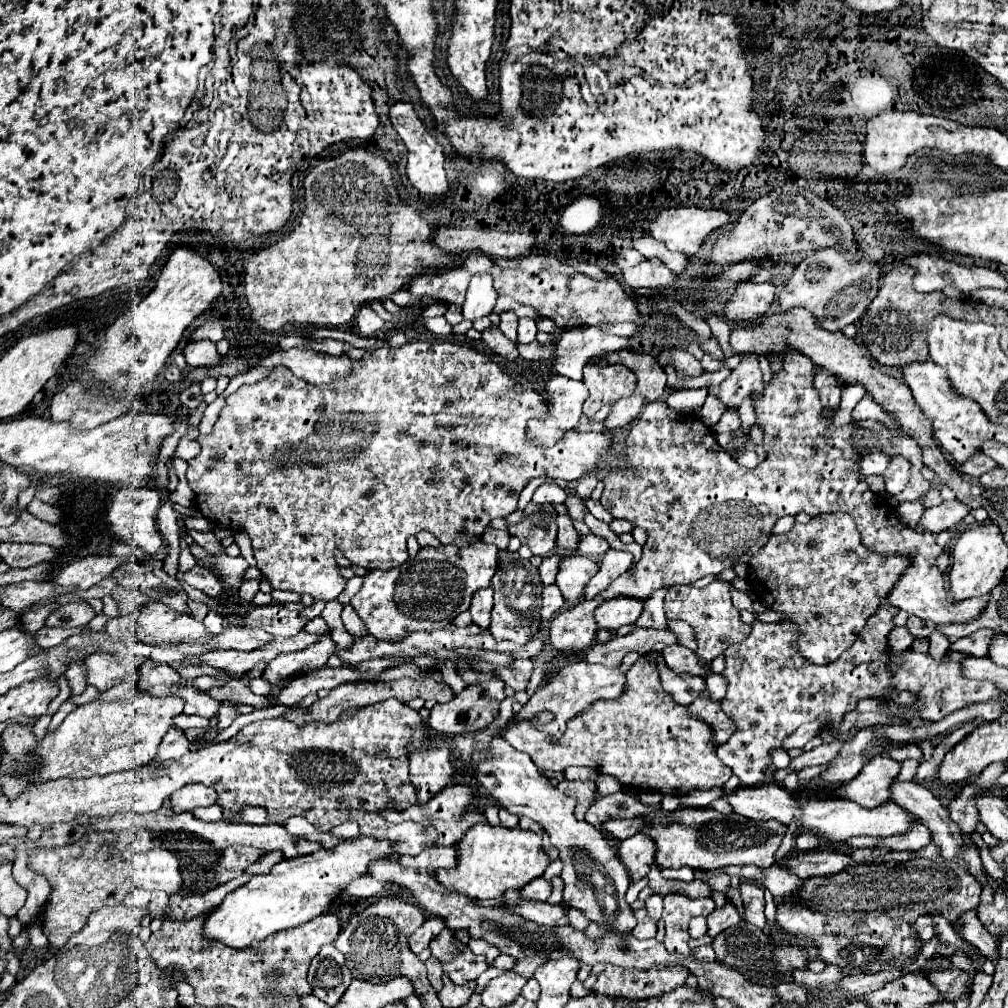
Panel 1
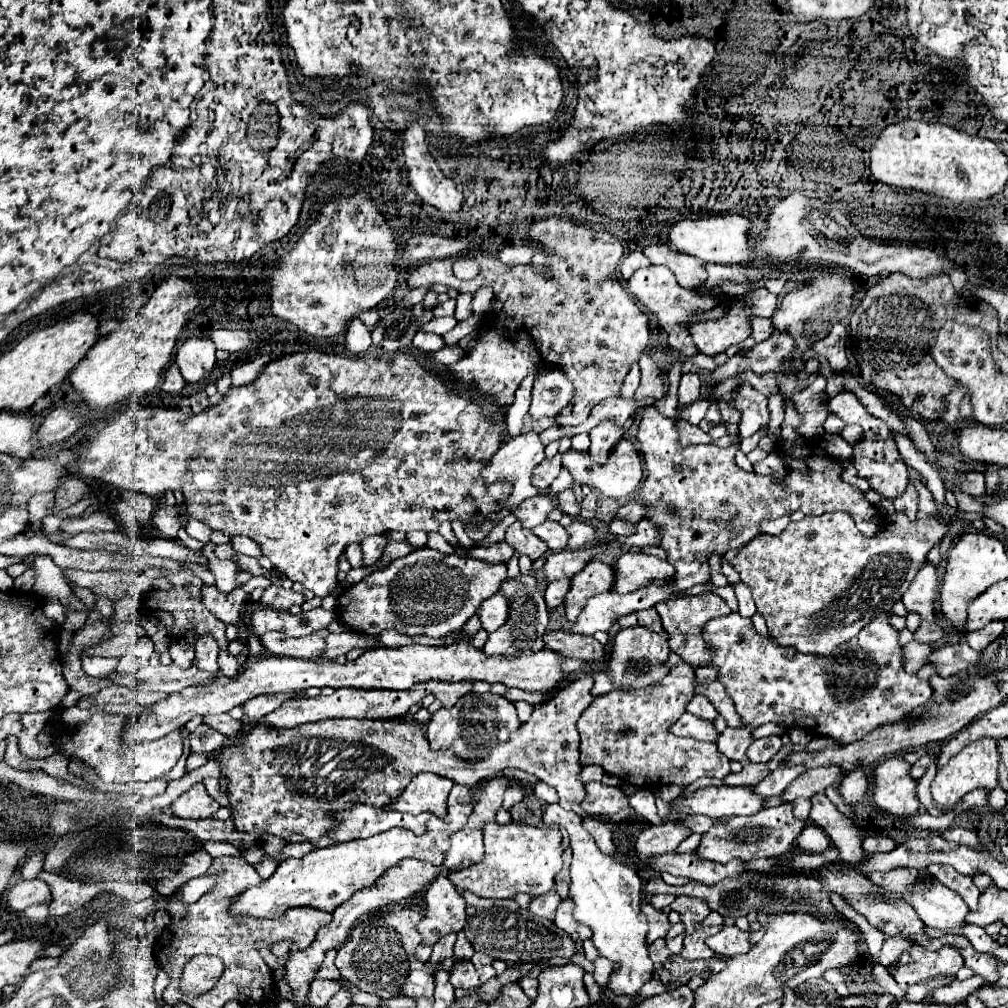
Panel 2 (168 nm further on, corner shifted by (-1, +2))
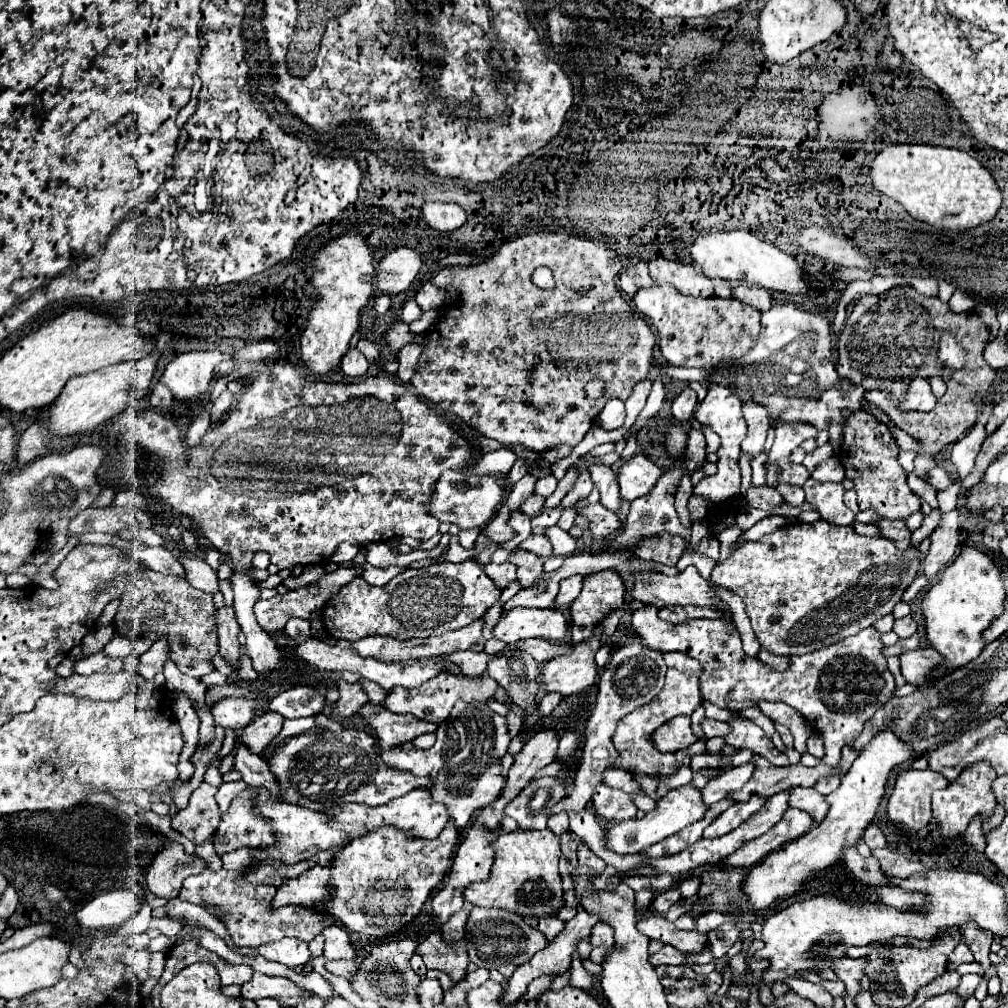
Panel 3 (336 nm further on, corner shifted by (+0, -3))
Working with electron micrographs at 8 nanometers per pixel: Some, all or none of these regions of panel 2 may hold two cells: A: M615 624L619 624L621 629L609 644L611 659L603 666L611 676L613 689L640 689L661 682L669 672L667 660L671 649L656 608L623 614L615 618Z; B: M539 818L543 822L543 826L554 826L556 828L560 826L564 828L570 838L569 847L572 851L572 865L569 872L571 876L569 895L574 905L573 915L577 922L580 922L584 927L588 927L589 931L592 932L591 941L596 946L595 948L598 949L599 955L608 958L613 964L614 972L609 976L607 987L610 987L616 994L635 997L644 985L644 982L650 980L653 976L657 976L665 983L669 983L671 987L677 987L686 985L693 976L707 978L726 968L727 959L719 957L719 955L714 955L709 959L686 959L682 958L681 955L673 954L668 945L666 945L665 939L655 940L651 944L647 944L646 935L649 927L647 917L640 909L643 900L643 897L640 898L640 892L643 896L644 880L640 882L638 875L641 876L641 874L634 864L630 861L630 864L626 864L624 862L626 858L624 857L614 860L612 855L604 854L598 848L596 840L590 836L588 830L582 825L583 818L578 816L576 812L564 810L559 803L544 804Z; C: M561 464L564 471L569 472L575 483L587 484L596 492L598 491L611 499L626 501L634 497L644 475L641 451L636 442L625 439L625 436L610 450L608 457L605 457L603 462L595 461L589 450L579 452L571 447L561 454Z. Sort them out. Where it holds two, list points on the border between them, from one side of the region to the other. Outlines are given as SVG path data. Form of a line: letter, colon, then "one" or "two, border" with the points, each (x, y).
A: two, border (621, 629), (637, 622), (666, 636)
B: two, border (647, 944), (646, 948), (653, 964), (654, 975)
C: one

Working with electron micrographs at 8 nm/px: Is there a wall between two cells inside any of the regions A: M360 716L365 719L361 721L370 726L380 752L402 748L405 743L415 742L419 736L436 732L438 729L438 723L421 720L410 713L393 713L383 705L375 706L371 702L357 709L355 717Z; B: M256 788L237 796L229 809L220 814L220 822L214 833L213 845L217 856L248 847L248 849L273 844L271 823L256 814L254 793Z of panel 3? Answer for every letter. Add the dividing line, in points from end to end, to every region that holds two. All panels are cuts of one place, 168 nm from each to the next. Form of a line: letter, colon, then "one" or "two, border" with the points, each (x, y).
A: one
B: one

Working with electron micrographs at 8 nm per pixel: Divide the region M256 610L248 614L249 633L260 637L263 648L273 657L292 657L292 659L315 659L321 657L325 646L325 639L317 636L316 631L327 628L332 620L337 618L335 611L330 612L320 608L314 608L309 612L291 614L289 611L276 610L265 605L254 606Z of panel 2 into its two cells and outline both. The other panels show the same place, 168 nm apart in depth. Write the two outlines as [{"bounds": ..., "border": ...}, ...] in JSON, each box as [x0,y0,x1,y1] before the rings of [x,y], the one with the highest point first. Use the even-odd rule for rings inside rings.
[{"bounds":[248,605,337,638],"border":[[[265,605],[254,606],[256,610],[248,614],[249,633],[261,637],[267,632],[278,631],[285,637],[300,638],[310,636],[316,631],[327,628],[332,620],[337,618],[335,611],[330,612],[314,608],[309,612],[291,614],[289,611],[276,610]]]},{"bounds":[259,631,325,659],"border":[[[278,631],[263,634],[259,641],[273,657],[292,657],[292,659],[315,659],[321,657],[325,639],[312,633],[300,638],[285,637]]]}]

